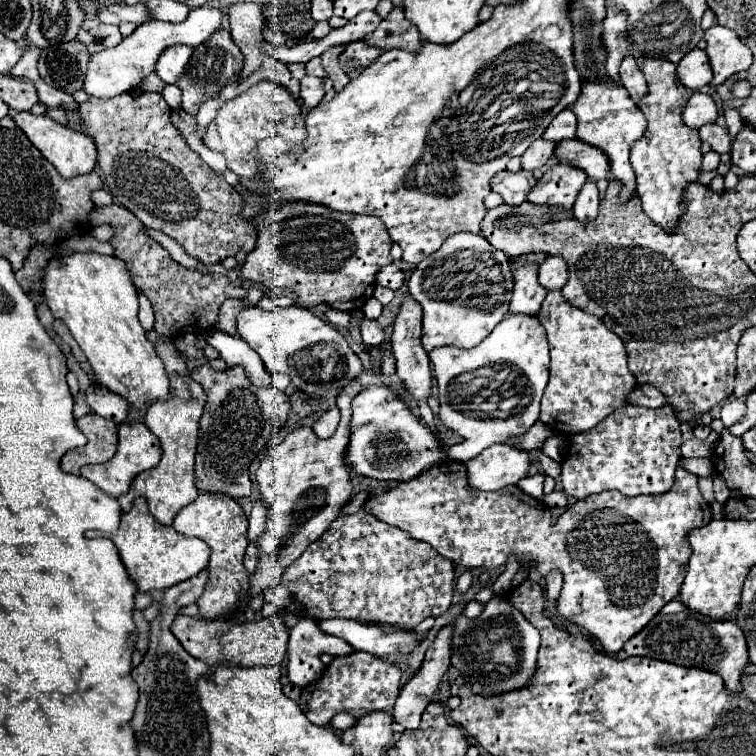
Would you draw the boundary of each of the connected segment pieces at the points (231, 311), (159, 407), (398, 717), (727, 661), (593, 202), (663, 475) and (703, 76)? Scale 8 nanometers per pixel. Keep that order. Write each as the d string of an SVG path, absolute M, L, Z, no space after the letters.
M229 299L221 305L219 309L219 317L217 317L217 323L215 323L215 329L227 333L227 335L235 335L237 333L237 327L235 327L235 319L237 319L237 313L245 309L243 307L243 301L241 299Z
M155 329L147 331L147 333L153 333L153 335L149 335L149 341L153 343L157 355L165 363L165 369L167 369L167 375L171 381L169 401L159 401L159 403L155 401L153 405L149 405L149 409L145 413L145 425L159 439L163 455L161 455L161 463L157 467L143 471L135 477L129 493L121 495L119 503L121 503L123 511L129 511L129 505L135 501L135 497L145 497L151 515L159 523L171 525L177 511L181 507L193 503L199 495L199 491L195 487L195 477L193 477L193 463L195 463L195 447L197 447L197 437L199 437L199 419L201 419L203 407L205 407L205 391L189 377L185 359L175 349L175 343L171 341L171 337L165 337L165 335L157 333Z
M447 623L435 637L433 645L427 649L425 653L425 661L419 669L419 673L401 689L399 697L397 697L397 703L393 707L393 719L403 725L405 729L417 729L419 727L419 721L421 721L421 715L425 711L425 707L431 703L435 691L437 691L437 685L443 677L443 673L449 669L449 657L451 657L451 637L453 637L453 623Z
M679 601L667 603L661 613L635 637L631 637L625 647L617 653L619 659L639 655L639 657L651 657L669 661L683 667L697 667L705 671L713 671L723 677L723 683L729 691L737 691L741 685L743 669L749 665L749 653L747 643L741 627L733 621L723 619L711 619L697 611L691 611Z
M587 181L577 197L577 203L573 207L573 215L579 223L587 223L593 221L599 213L599 193L597 193L597 185L593 181Z
M625 405L601 421L601 425L571 439L569 455L561 463L563 489L575 499L601 493L603 489L617 489L625 495L667 493L681 461L681 443L681 423L671 405L661 409Z
M703 49L689 51L677 63L677 79L681 81L681 85L693 91L701 89L703 85L709 85L709 81L713 79L713 71L707 61L707 53Z

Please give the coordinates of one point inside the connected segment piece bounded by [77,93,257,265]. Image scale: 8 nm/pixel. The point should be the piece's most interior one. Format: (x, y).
(150, 171)

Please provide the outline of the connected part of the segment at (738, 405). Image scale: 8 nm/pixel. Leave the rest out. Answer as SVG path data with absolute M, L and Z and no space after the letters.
M731 397L723 407L721 407L721 421L727 425L735 425L735 421L739 421L745 415L745 401Z

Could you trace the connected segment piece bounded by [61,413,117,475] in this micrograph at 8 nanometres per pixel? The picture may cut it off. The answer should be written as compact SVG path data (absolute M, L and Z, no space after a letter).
M89 413L77 419L79 431L89 439L85 447L67 451L61 459L61 469L71 475L79 475L83 465L95 465L109 461L117 451L117 423L97 413Z

